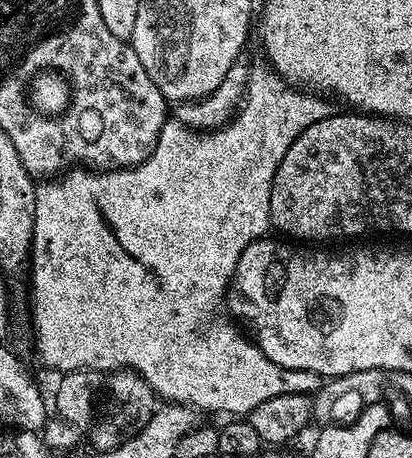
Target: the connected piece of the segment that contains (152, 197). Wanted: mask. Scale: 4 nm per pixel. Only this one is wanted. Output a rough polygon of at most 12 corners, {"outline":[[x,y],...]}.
{"outline":[[249,67],[221,128],[35,189],[34,342],[246,416],[313,395],[214,318],[332,106]]}

